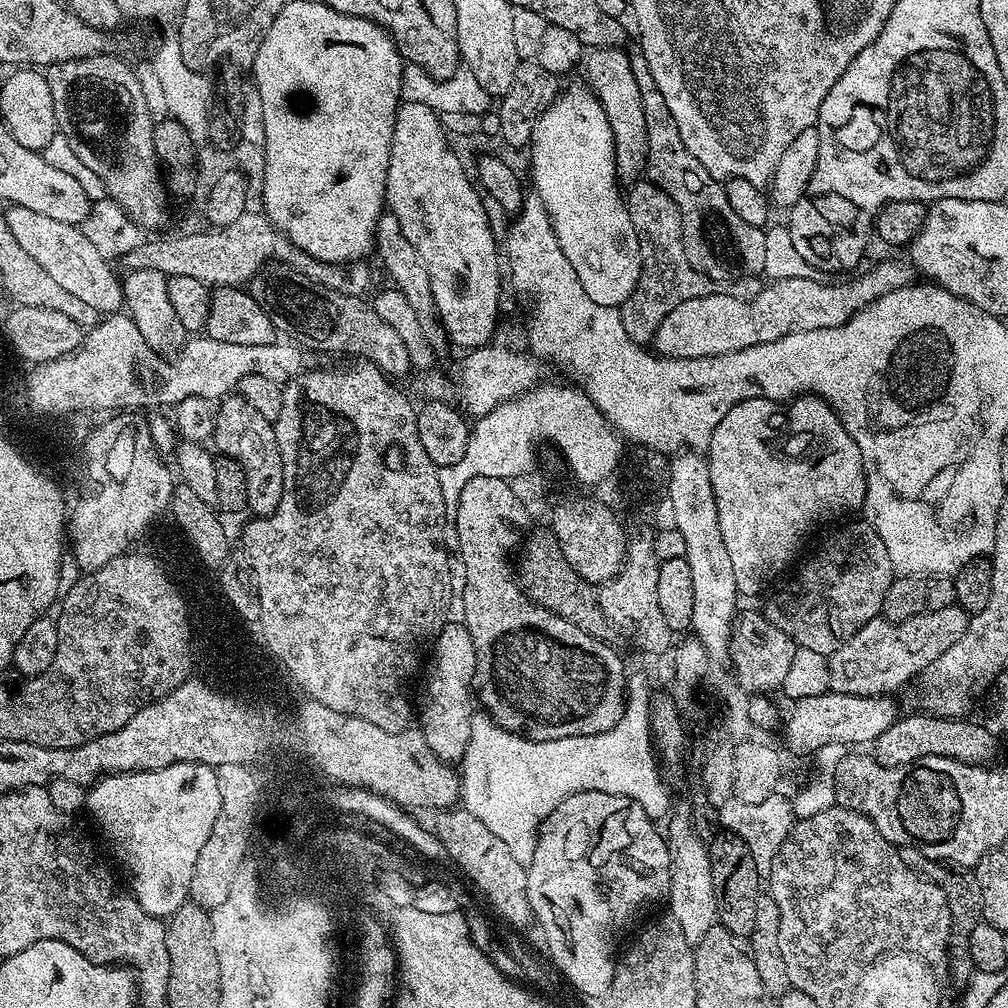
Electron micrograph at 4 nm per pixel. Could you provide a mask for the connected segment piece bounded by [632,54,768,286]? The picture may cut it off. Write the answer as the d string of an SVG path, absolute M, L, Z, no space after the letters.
M633 55L632 69L638 90L642 93L642 110L646 110L646 176L666 194L670 194L678 206L684 249L690 266L724 286L759 277L760 271L768 264L765 229L742 222L742 218L738 218L738 213L731 208L730 198L726 198L723 183L714 179L706 166L702 166L702 162L698 162L698 158L686 150L686 142L682 142L682 134L678 131L678 122L674 122L674 114L670 114L670 106L666 106L666 98L662 98L662 90L658 90L658 82L654 82L650 66L646 66L646 58Z

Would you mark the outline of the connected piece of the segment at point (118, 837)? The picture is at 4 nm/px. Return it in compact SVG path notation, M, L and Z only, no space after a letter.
M182 762L153 772L121 772L101 776L86 792L86 808L92 811L96 824L108 835L112 852L124 863L132 879L130 891L142 910L151 916L171 918L189 899L194 878L194 866L206 838L222 819L222 790L216 768L210 764Z

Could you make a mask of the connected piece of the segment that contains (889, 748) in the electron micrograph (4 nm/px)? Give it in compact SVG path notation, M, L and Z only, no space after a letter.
M901 715L891 726L874 741L874 759L888 768L902 766L910 762L918 762L918 758L927 756L945 756L954 758L963 764L991 765L999 750L1000 744L992 737L988 728L980 724L971 724L968 718L953 718L950 716L920 716Z

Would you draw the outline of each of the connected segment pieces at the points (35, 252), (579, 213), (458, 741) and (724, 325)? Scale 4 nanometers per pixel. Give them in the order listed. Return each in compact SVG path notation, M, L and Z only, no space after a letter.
M9 207L3 213L14 238L18 238L18 246L54 278L74 298L86 302L86 306L94 306L102 314L116 314L125 307L124 286L121 277L116 277L116 272L111 263L98 254L97 248L86 238L83 227L58 222L54 218L46 218L46 214L34 214L34 210Z
M580 84L565 87L534 126L532 184L550 214L558 246L574 266L586 295L598 306L619 308L640 277L640 243L622 188L620 192L614 134L606 110L592 89Z
M447 621L436 636L428 656L424 672L427 674L424 682L424 706L421 710L419 707L418 722L420 720L420 731L432 752L451 764L461 761L470 738L472 718L476 711L473 688L476 664L475 637L462 622Z
M907 259L884 260L881 264L874 265L869 272L862 273L857 280L850 281L849 284L823 284L822 281L811 280L808 276L788 276L785 280L774 281L773 284L765 283L760 293L751 298L733 296L727 291L718 290L702 298L681 300L668 311L666 318L662 318L654 337L655 351L661 356L670 358L701 360L704 356L721 356L750 346L781 340L786 334L830 330L834 326L845 324L851 316L855 316L867 304L872 304L878 298L894 290L907 287L908 284L913 283L913 280L914 269Z

